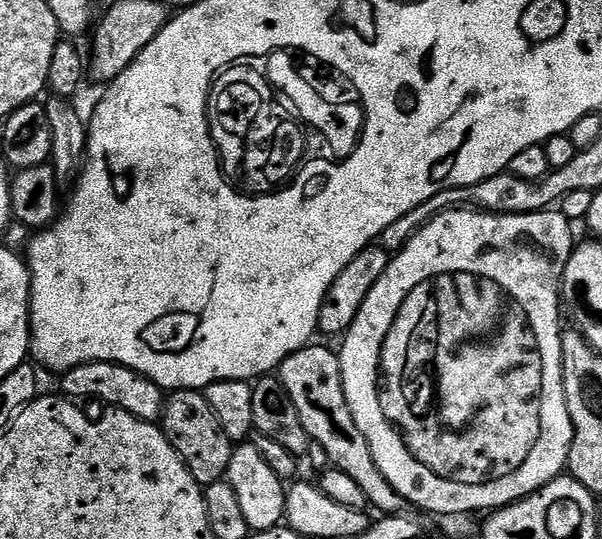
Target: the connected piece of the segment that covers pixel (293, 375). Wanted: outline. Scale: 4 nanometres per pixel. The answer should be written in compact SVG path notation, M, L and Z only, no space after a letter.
M306 346L298 353L286 357L278 369L280 384L286 393L290 393L290 401L294 401L298 417L302 417L302 425L309 440L322 445L322 449L326 449L329 464L335 470L346 473L346 477L351 477L362 488L362 493L366 493L368 498L368 507L380 515L399 515L406 507L404 498L392 488L386 477L382 477L378 465L374 465L370 445L366 445L366 437L362 437L358 425L354 425L350 405L346 405L340 356L333 348L331 351L328 347L316 346Z

